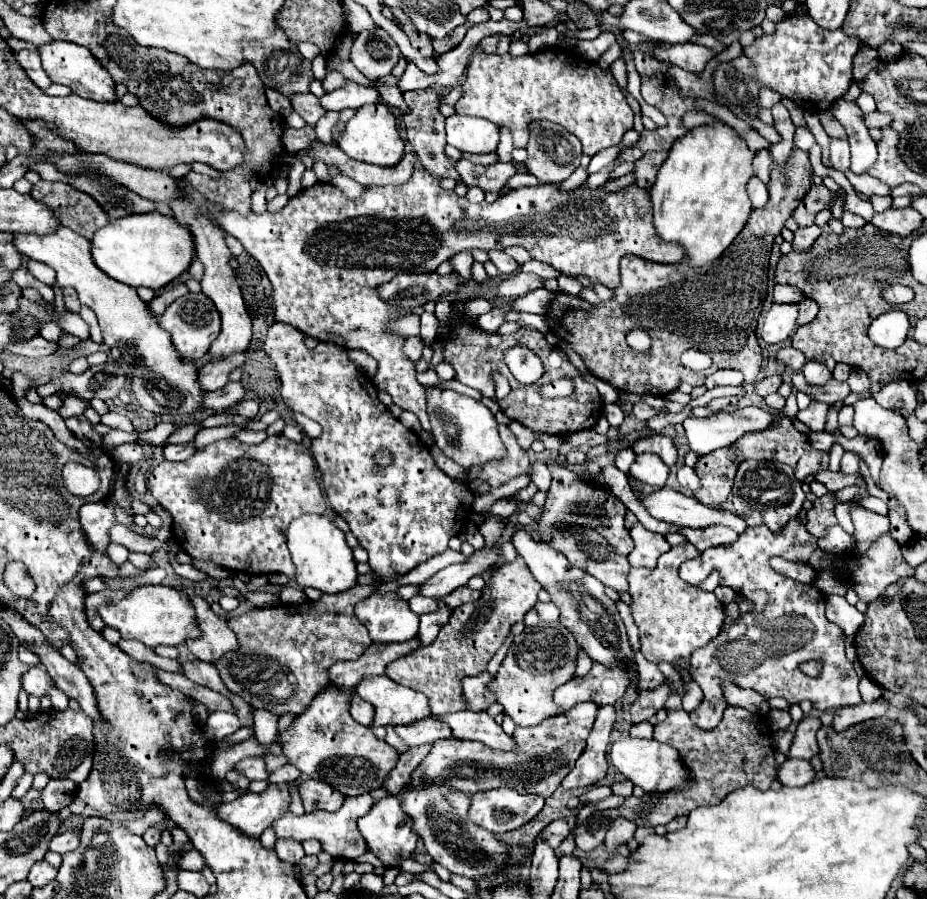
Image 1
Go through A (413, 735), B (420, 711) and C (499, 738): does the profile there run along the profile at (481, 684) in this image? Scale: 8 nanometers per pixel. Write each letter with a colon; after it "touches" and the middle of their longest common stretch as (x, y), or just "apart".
A: apart
B: apart
C: touches (476, 710)

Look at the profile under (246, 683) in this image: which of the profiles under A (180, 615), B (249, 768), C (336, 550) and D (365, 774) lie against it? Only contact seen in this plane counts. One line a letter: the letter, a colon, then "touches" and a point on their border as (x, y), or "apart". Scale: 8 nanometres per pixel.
A: apart
B: apart
C: touches (341, 591)
D: touches (312, 700)

